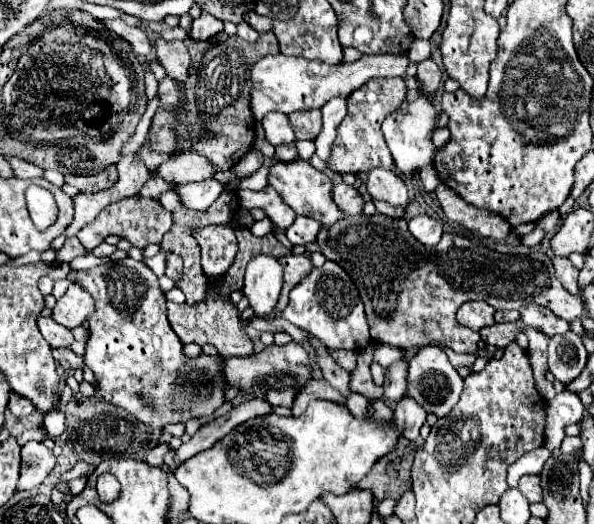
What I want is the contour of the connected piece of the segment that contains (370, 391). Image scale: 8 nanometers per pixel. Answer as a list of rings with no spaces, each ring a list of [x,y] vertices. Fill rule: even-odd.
[[[366,347],[364,351],[360,351],[356,369],[350,373],[350,391],[364,395],[370,403],[374,403],[377,399],[385,400],[383,386],[374,385],[370,375],[372,349],[374,347]]]

